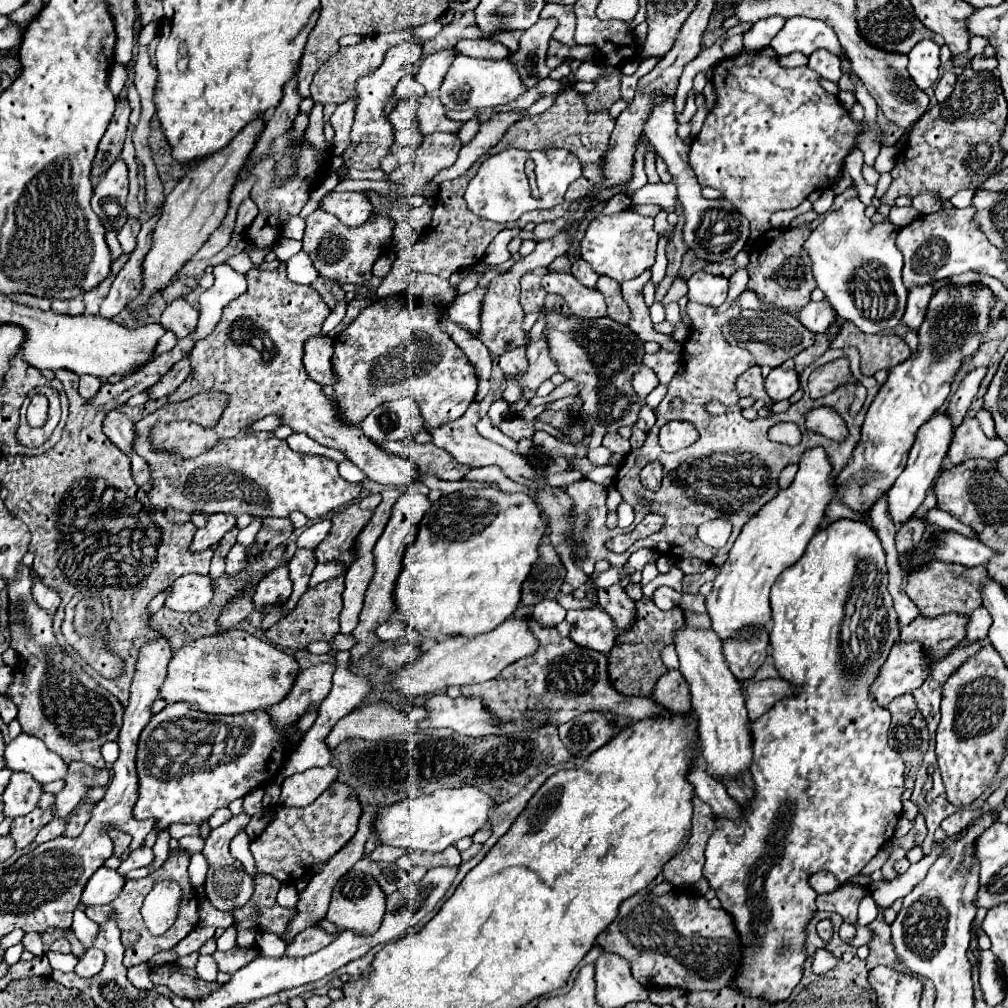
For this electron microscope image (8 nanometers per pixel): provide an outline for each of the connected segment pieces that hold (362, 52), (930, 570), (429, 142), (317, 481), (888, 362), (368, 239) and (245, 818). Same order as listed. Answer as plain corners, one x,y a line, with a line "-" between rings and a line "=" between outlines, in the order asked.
440,19
430,21
430,23
422,23
415,28
400,29
400,31
392,31
392,33
380,33
380,35
366,35
358,45
350,45
350,47
340,47
340,51
336,55
332,55
314,75
312,81
312,99
320,101
320,103
342,103
348,97
354,97
354,85
356,79
364,73
370,73
374,69
380,67
380,59
384,59
384,55
388,53
388,49
392,49
394,45
413,39
415,42
423,43
428,39
434,39
436,33
444,27
444,23
=
932,561
928,567
922,567
920,571
914,571
908,579
906,593
916,603
920,613
924,617
938,617
944,613
958,613
968,615
972,609
982,605
982,587
988,581
988,569
984,565
980,567
964,567
958,563
946,563
946,561
=
448,133
426,135
424,143
420,145
420,151
416,153
416,159
390,173
390,181
402,183
410,191
416,191
422,185
426,185
440,169
450,167
458,157
460,147
462,143
458,135
=
200,393
194,399
182,401
182,403
166,403
162,409
146,415
142,421
136,423
136,453
146,459
146,463
152,467
152,483
154,487
150,489
150,499
154,507
166,509
168,517
174,523
180,521
190,521
192,511
204,511
206,515
216,513
216,511
228,511
232,515
240,513
250,513
250,515
260,515
260,517
288,517
290,511
302,511
308,519
322,517
346,503
350,503
354,497
358,497
362,485
360,483
348,483
346,479
340,477
338,473
338,463
334,459
322,457
322,455
304,455
296,453
288,447
286,441
274,437
272,433
254,433
230,437
230,439
220,439
212,449
204,451
198,457
192,459
182,459
176,453
170,451
160,451
152,447
152,427
156,423
172,423
172,421
194,421
202,427
214,427
222,415
222,409
226,405
226,395
222,393
=
844,321
830,347
852,345
860,351
860,369
864,375
874,375
878,369
892,369
910,357
908,343
898,335
866,335
854,323
=
316,209
306,217
304,251
310,255
314,267
324,275
324,279
360,285
372,277
372,265
392,243
392,229
394,221
390,217
372,215
362,227
346,227
336,217
330,217
330,213
=
240,813
236,817
232,817
228,823
224,823
222,827
218,829
212,829
208,839
206,839
206,847
202,851
202,855
206,857
210,869
208,869
208,877
206,877
206,883
204,883
204,889
206,889
206,897
210,899
210,903
216,907
216,909
226,909
230,911
232,907
242,907
254,893
254,879
244,871
244,865
234,859
228,851
228,845
230,841
244,830
251,816
246,813

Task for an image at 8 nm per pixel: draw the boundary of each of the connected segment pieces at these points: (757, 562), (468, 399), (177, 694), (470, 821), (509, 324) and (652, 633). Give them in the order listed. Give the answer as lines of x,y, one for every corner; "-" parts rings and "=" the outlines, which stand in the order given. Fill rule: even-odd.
824,447
806,449
800,459
800,469
798,469
792,485
786,489
780,489
776,493
776,497
772,497
758,513
748,517
746,525
742,527
738,539
734,541
734,545
730,549
730,557
720,567
720,575
714,579
714,589
706,597
706,607
708,607
708,615
712,619
712,629
718,633
720,639
728,639
728,637
736,635
740,631
740,627
744,627
744,625
768,625
770,623
770,617
772,617
770,615
772,613
770,611
770,587
774,585
774,581
778,579
782,569
790,567
792,563
796,563
802,557
808,541
820,529
820,523
826,517
826,507
834,499
834,495
836,495
836,477
832,475
832,461
830,461
826,449
=
410,293
390,295
390,297
386,297
386,299
378,299
378,301
372,303
370,307
366,307
366,309
358,315
358,319
352,321
352,323
334,339
334,355
332,355
332,373
334,373
334,385
332,385
332,389
334,389
334,397
332,397
330,401
336,405
338,417
340,417
342,423
346,423
346,425
360,425
360,423
364,421
364,417
366,417
370,411
374,411
380,403
394,401
394,399
402,399
402,397
412,397
412,399
420,405
420,411
422,411
422,417
424,417
424,429
426,429
426,431
432,431
432,429
436,429
436,427
440,427
440,425
444,425
444,423
450,423
450,421
454,421
454,419
458,419
460,415
464,415
464,411
468,409
468,405
474,401
476,375
474,375
474,367
472,367
472,363
468,361
468,357
464,355
464,351
450,339
448,333
444,333
444,331
438,327
438,321
436,321
438,311
440,311
440,309
438,309
432,301
424,301
424,299
416,297
416,295
410,295
=
232,629
184,645
168,665
160,697
168,703
188,701
204,713
236,715
280,703
290,693
298,673
300,665
292,655
256,639
244,629
=
476,787
440,789
424,797
408,797
396,805
390,805
378,813
374,827
380,841
386,845
440,853
448,845
454,845
458,839
474,835
486,827
490,823
490,811
494,807
494,799
=
568,225
554,239
538,243
536,249
530,255
518,259
510,267
510,271
496,275
490,281
490,285
486,287
486,293
484,293
484,299
482,299
482,309
480,309
480,341
490,349
492,355
500,355
500,351
506,351
508,347
516,347
516,345
526,345
528,343
528,335
520,327
522,319
524,319
524,313
522,313
522,307
520,307
520,301
518,301
518,297
520,297
520,279
522,279
524,273
534,271
536,267
546,267
558,255
564,255
568,251
570,245
568,245
566,229
568,229
=
648,597
636,601
636,617
632,627
618,633
616,645
608,655
608,673
612,685
624,695
648,697
658,677
662,677
668,671
660,659
660,651
674,643
676,631
680,631
684,625
686,619
680,607
672,607
670,611
660,611
652,601
648,601

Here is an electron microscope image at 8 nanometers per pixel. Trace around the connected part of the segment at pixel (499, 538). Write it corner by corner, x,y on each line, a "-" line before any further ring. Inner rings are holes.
486,485
478,489
468,487
440,497
424,513
416,541
406,549
394,591
398,613
408,621
412,631
430,639
442,639
448,635
472,637
496,629
516,611
522,583
540,557
538,545
544,537
544,515
536,501
526,493
506,493
494,485

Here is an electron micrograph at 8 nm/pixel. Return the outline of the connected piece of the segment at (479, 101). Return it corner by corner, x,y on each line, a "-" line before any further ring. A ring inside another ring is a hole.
458,55
438,89
438,97
448,109
482,109
496,107
514,101
526,93
526,85
520,79
518,65
508,57
504,59
474,59
468,55

